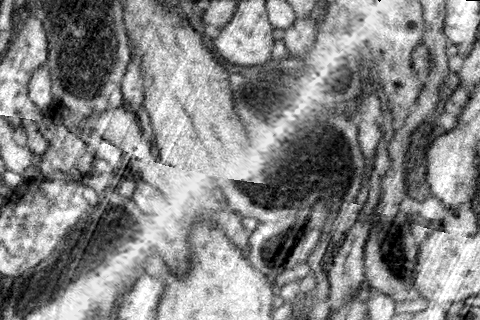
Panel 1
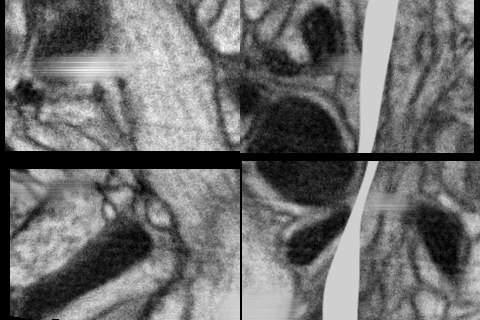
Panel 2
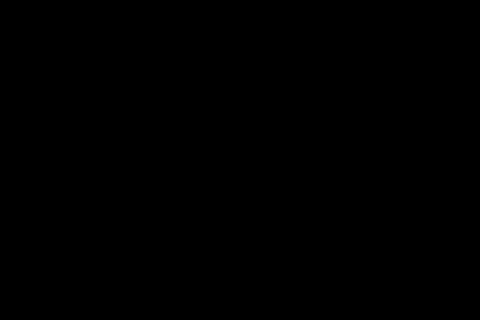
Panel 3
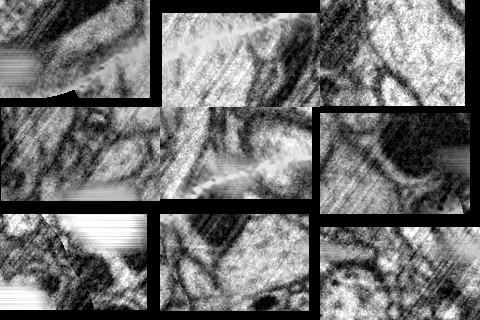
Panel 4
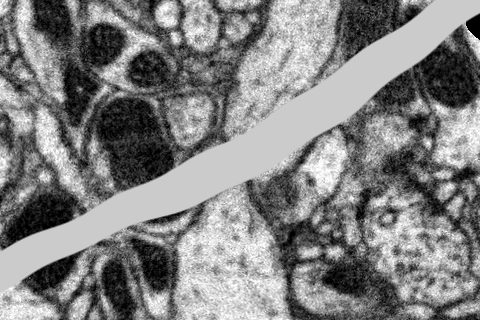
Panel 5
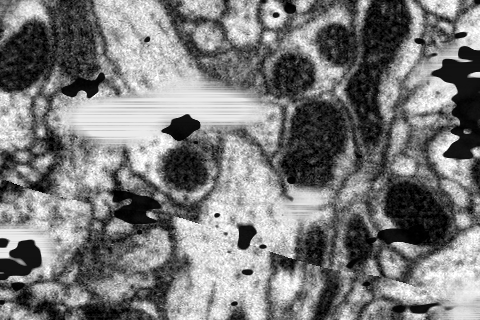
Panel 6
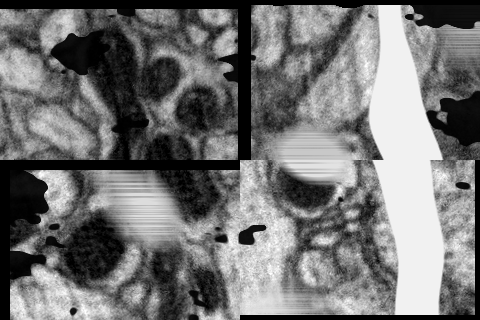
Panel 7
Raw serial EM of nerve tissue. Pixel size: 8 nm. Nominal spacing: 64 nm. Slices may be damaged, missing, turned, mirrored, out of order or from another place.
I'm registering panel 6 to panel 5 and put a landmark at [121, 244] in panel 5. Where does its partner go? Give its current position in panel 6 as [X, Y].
[350, 216]

